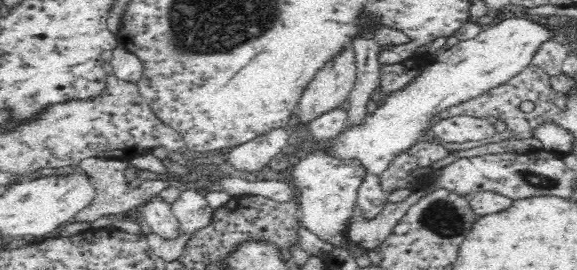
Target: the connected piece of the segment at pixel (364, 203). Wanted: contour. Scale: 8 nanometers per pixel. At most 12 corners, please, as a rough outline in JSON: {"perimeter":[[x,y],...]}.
{"perimeter":[[366,173],[358,187],[357,204],[364,219],[382,212],[390,195],[380,178]]}

